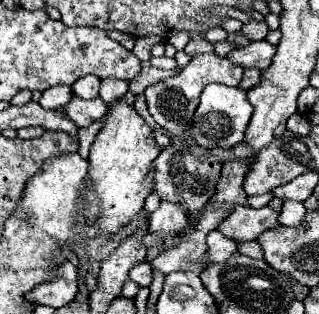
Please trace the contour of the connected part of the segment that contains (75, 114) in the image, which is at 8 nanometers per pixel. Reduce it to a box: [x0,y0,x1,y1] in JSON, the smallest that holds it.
[64,97,108,127]

